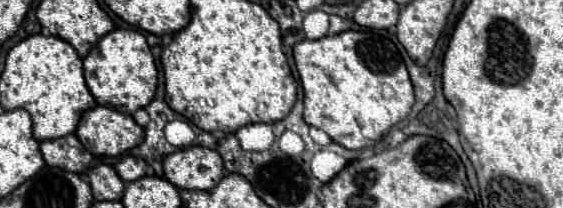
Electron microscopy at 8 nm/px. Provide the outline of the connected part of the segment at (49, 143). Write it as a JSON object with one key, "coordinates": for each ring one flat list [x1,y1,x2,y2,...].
{"coordinates":[[75,134,57,138,57,140,43,140,41,152,49,166,57,166,77,174,81,174,93,160,93,156,83,148,83,144]]}

